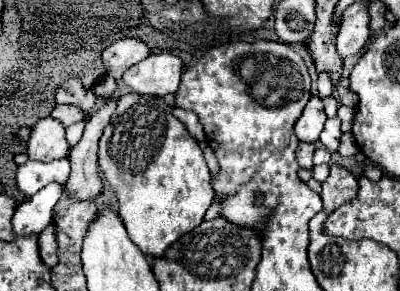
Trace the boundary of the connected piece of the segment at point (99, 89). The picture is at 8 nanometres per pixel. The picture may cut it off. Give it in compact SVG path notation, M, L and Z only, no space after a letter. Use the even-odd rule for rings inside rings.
M106 75L99 83L94 86L94 92L97 98L111 98L117 88L117 83L111 76Z

